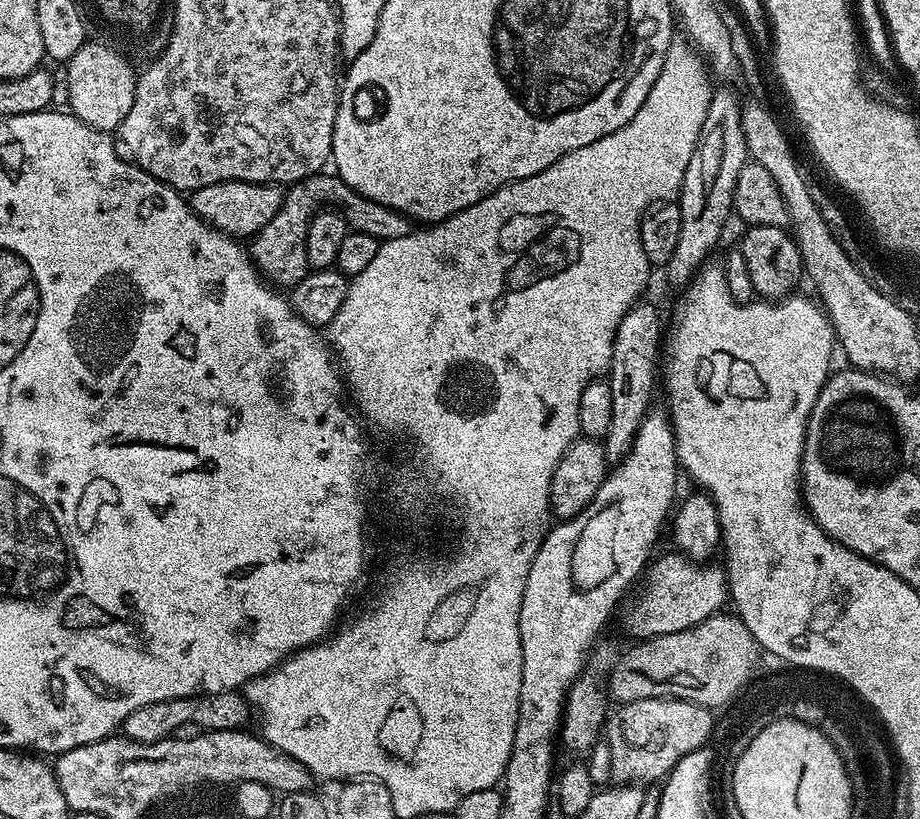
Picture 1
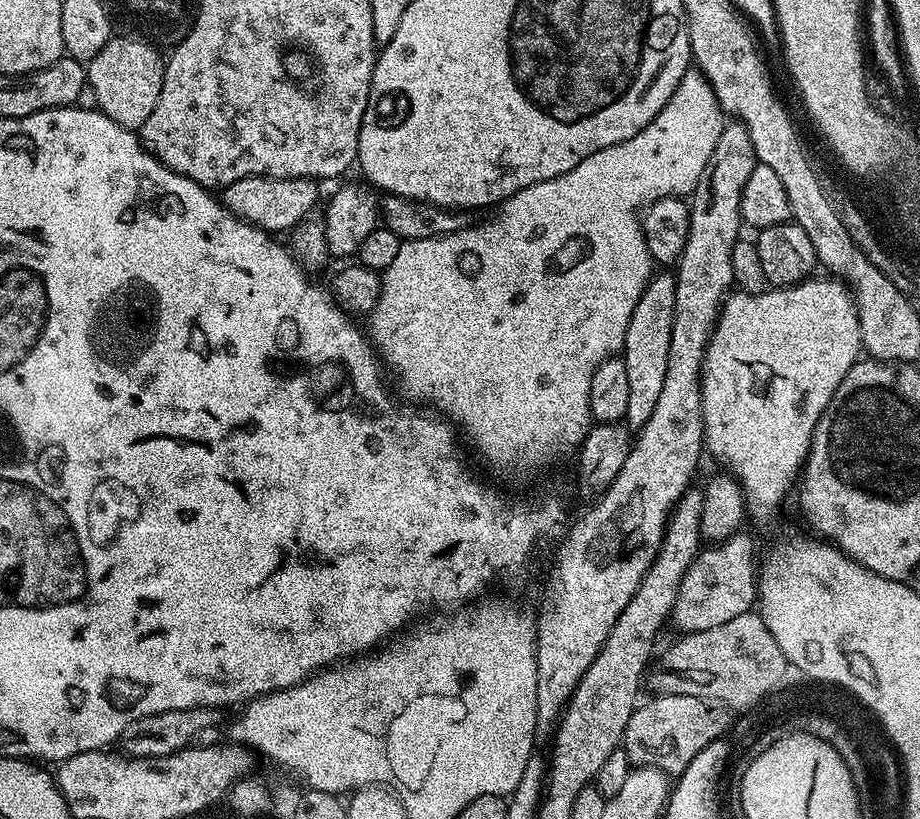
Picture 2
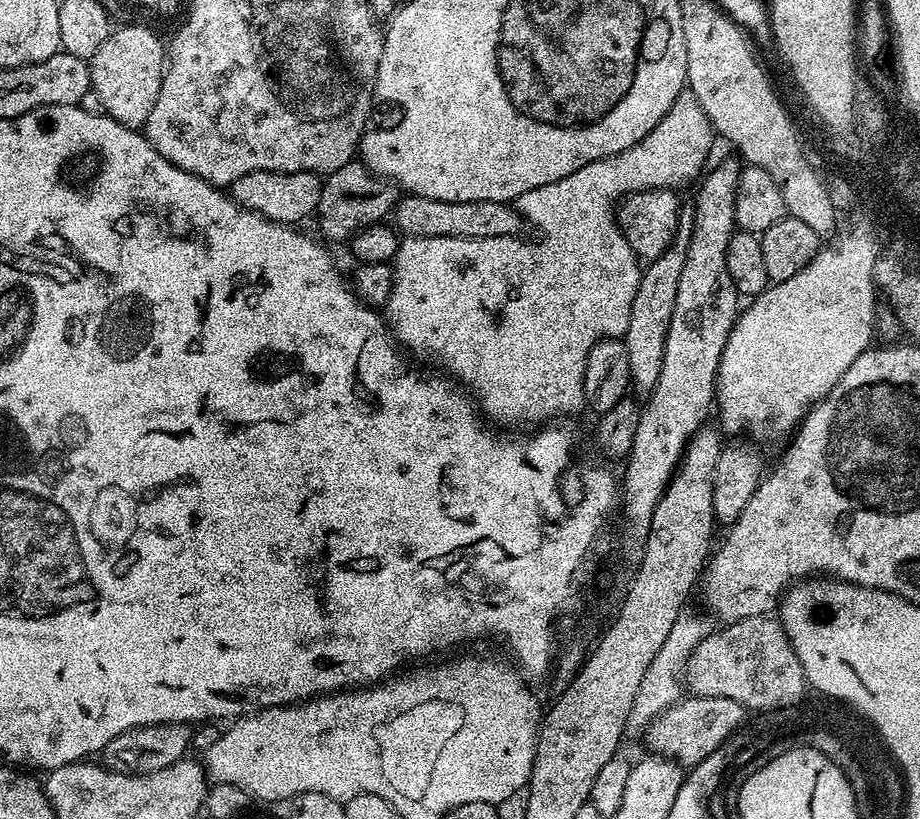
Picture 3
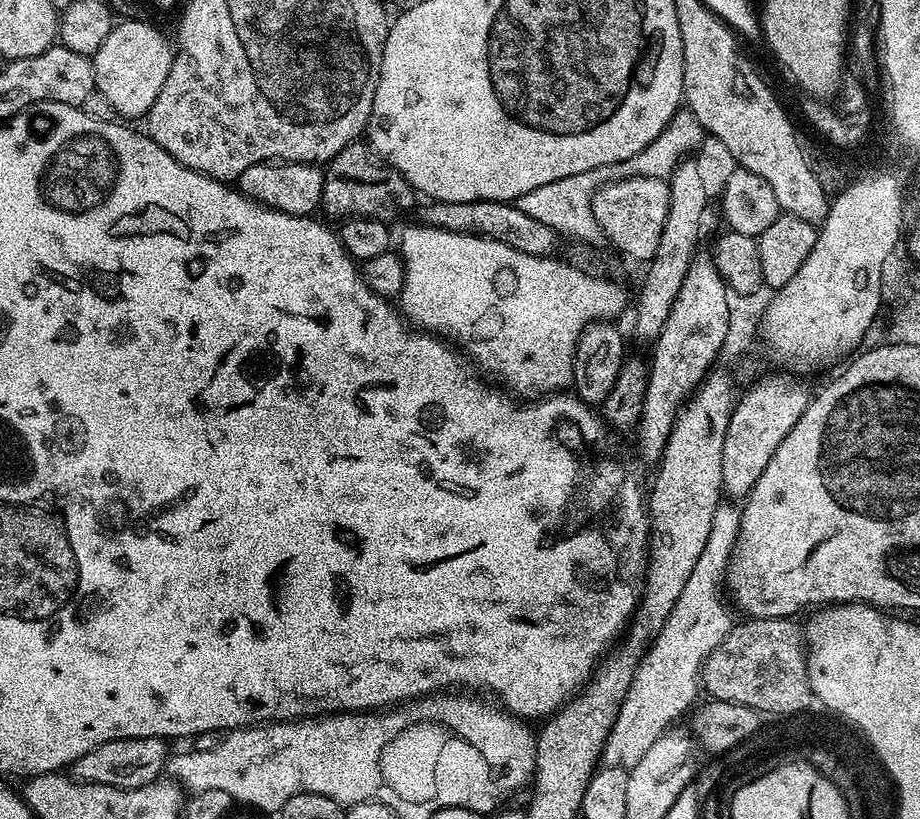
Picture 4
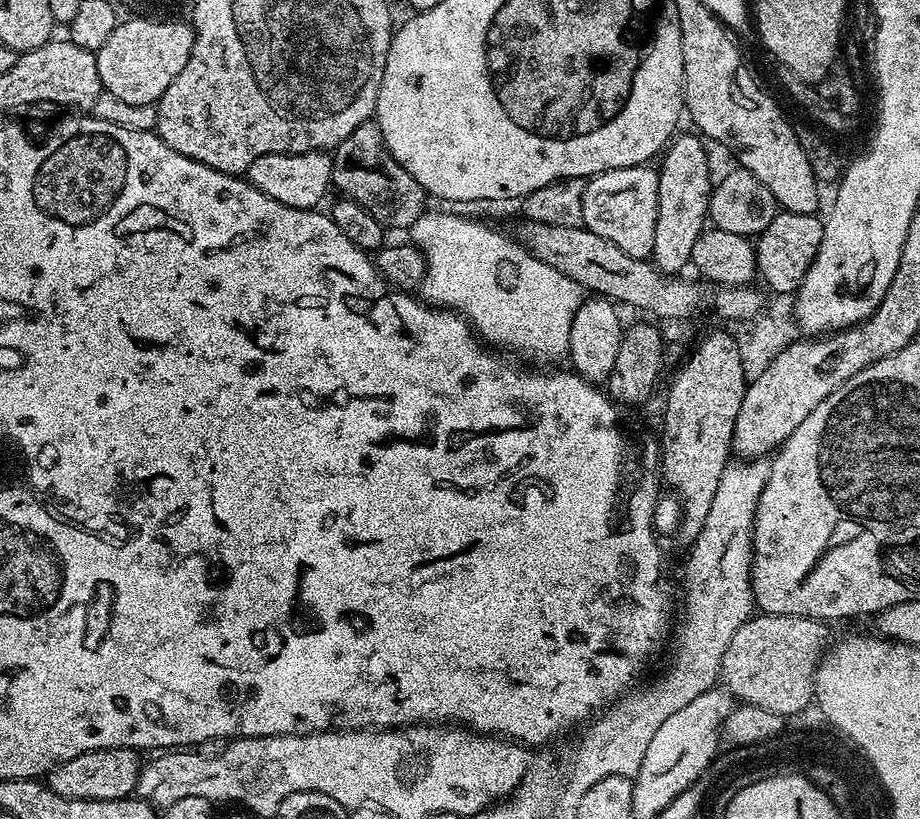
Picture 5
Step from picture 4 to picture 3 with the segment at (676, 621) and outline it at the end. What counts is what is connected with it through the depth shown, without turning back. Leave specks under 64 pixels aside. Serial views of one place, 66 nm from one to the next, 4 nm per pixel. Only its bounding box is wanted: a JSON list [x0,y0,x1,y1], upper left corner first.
[628,610,710,730]

